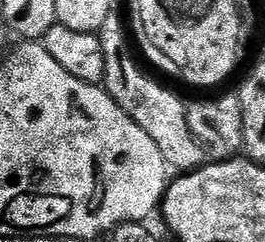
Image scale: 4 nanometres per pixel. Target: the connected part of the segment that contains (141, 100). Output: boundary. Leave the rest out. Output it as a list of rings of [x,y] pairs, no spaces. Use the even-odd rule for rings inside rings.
[[[111,24],[101,30],[102,54],[106,64],[104,88],[110,98],[134,120],[144,131],[148,131],[152,143],[160,147],[160,155],[164,155],[167,166],[174,171],[193,171],[207,164],[206,150],[192,135],[192,127],[188,127],[186,114],[187,102],[181,101],[170,89],[165,89],[158,81],[153,81],[148,74],[142,73],[140,66],[134,62],[130,49],[126,46],[126,37],[118,25]]]

